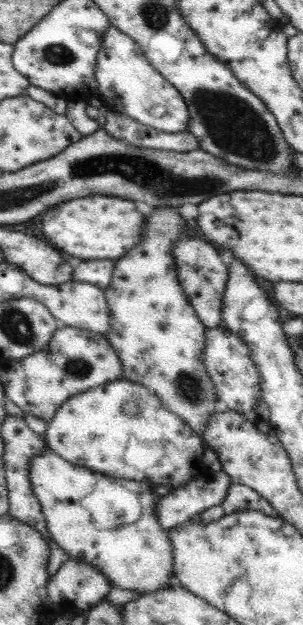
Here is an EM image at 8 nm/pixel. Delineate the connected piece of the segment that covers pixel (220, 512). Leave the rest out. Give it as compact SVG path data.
M235 483L230 485L229 493L221 505L215 505L215 507L203 511L197 518L201 521L215 521L223 518L224 515L243 512L244 510L259 511L270 517L280 518L269 501L263 499L253 489Z

